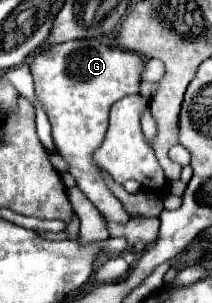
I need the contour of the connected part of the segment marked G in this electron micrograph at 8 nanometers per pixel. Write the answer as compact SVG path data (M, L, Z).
M77 39L37 53L29 67L35 79L35 95L41 99L53 127L55 147L69 163L69 173L75 177L77 187L105 217L119 223L129 221L129 215L125 213L119 199L113 197L113 193L103 183L99 167L93 165L91 153L105 137L109 107L125 95L139 93L143 59L137 53L109 47L97 39Z

